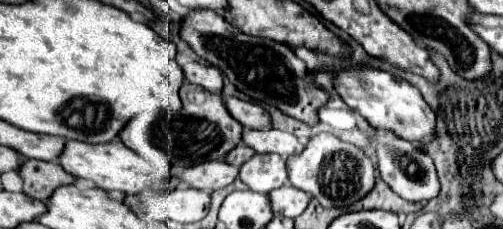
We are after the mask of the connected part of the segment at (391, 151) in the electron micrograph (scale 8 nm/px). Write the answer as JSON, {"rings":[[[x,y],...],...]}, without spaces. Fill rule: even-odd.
{"rings":[[[378,131],[374,135],[374,145],[378,155],[380,177],[390,185],[394,193],[414,203],[428,203],[430,199],[436,199],[440,195],[440,181],[436,177],[434,163],[426,153],[418,151],[412,143],[406,143],[404,139],[398,139],[394,133],[388,131]]]}

